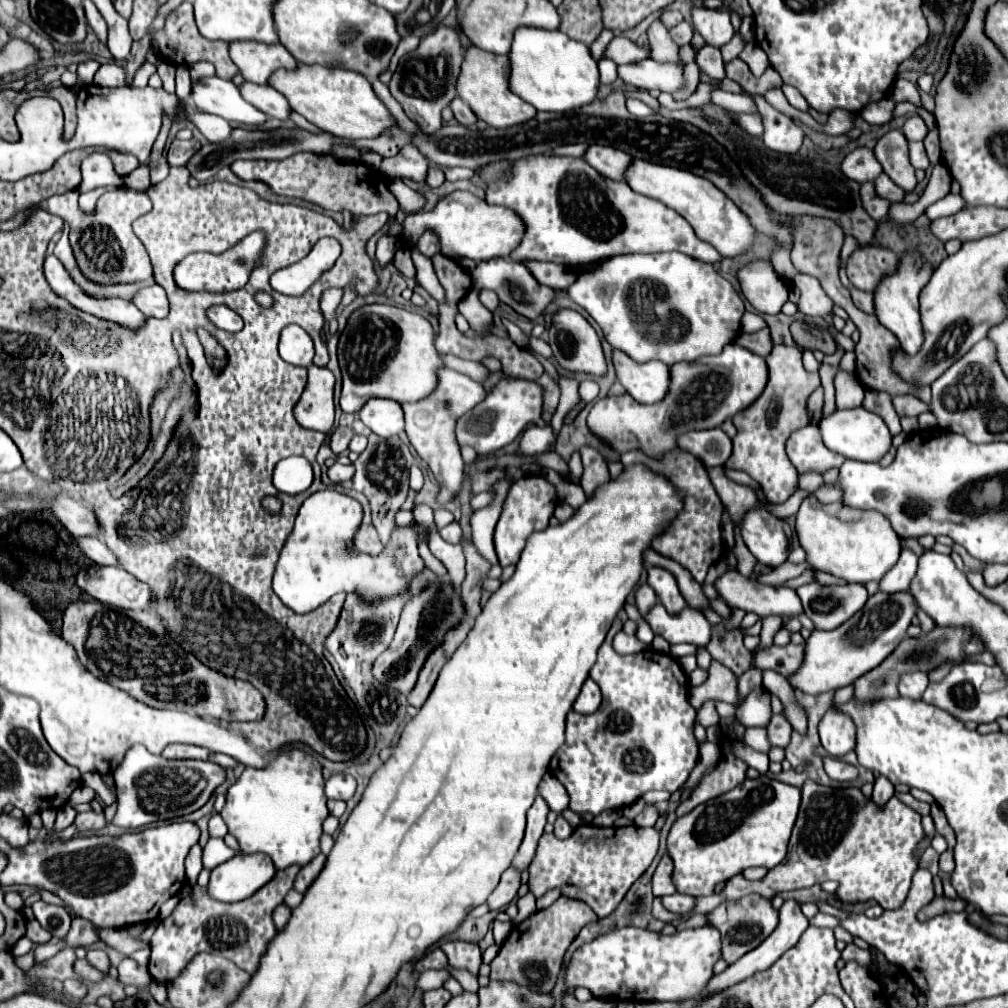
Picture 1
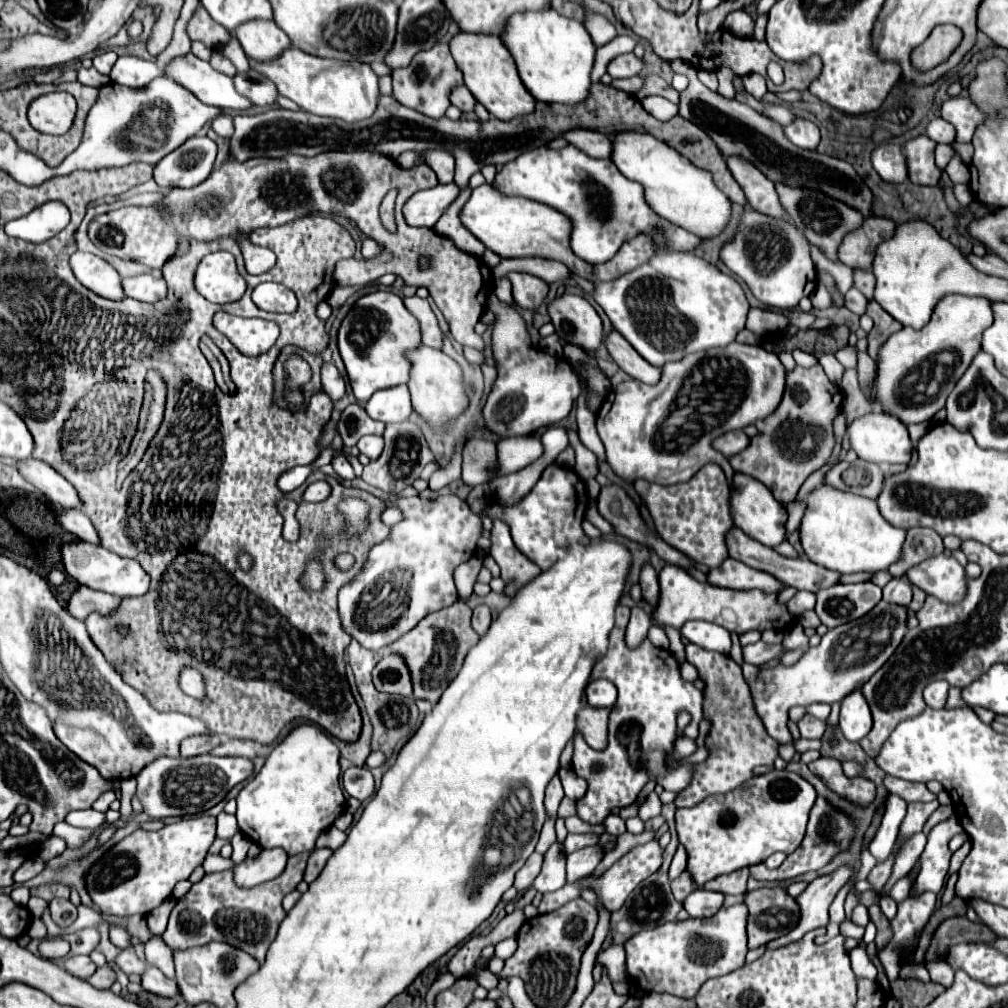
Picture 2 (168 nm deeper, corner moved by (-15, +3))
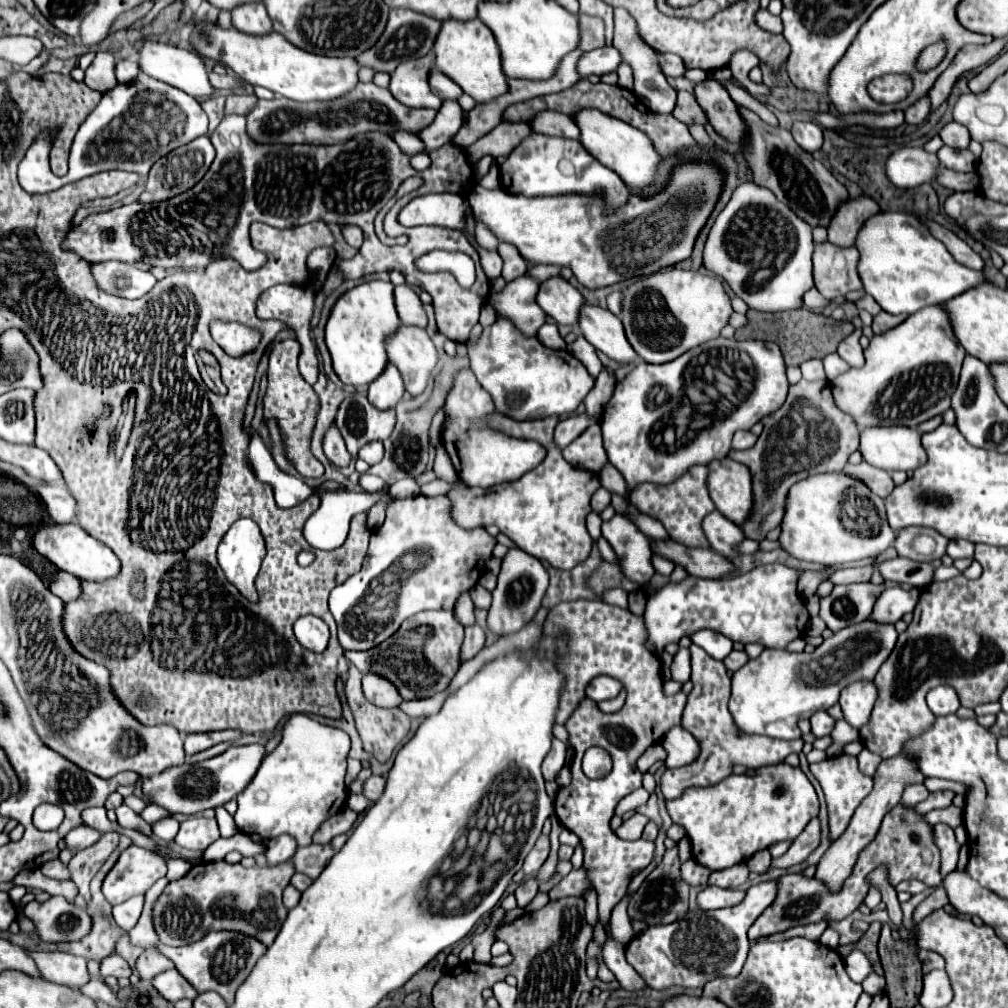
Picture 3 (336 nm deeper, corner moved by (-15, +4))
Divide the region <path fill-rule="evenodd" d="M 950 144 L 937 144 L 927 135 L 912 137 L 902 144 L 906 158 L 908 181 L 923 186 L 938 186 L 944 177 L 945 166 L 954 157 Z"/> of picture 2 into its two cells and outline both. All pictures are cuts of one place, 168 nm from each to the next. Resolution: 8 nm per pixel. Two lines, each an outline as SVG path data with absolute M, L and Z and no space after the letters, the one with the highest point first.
M927 135L912 137L902 144L906 158L908 181L911 184L923 186L938 186L944 177L942 169L937 168L934 149L938 144Z
M938 144L934 149L935 164L938 169L944 171L945 166L950 163L951 158L954 157L955 150L950 144Z

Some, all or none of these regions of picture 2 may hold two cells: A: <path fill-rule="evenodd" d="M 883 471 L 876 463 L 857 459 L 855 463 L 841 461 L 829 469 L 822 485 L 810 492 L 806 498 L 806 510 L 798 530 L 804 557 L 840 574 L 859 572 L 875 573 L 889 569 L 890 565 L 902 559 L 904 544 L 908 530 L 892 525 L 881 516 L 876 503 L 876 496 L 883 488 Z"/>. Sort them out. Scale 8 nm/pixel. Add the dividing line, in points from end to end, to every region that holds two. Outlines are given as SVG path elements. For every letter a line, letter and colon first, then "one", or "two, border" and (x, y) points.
A: two, border (822, 485), (826, 484), (838, 490), (845, 490), (875, 500)

